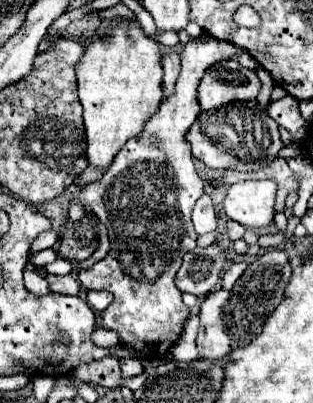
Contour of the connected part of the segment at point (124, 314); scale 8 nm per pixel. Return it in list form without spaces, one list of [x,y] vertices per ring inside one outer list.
[[[208,38],[208,42],[184,44],[182,70],[176,82],[174,96],[162,102],[160,110],[148,120],[140,142],[126,142],[124,148],[116,154],[116,160],[112,162],[112,166],[104,172],[104,176],[96,180],[94,184],[84,186],[78,192],[80,204],[86,210],[96,214],[96,218],[108,228],[108,236],[110,236],[108,256],[86,270],[80,270],[78,280],[82,288],[86,290],[108,290],[114,294],[114,302],[102,312],[102,326],[118,332],[120,342],[124,346],[140,352],[142,356],[148,356],[148,360],[162,358],[172,348],[172,344],[180,338],[182,326],[188,318],[188,308],[182,302],[182,292],[174,286],[174,276],[182,264],[184,254],[196,248],[196,232],[194,232],[190,214],[196,200],[204,192],[204,184],[200,176],[196,174],[190,146],[186,142],[186,132],[200,114],[196,88],[208,66],[220,60],[228,60],[238,52],[242,50],[236,48],[234,44],[220,42],[216,38]]]

